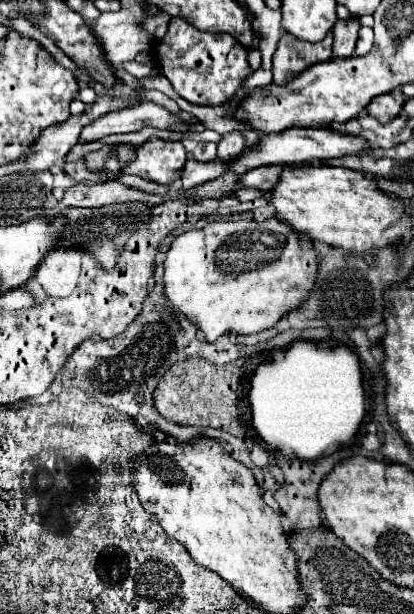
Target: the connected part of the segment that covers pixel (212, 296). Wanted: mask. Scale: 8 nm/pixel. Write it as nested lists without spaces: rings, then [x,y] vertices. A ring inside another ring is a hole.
[[[267,218],[263,222],[237,220],[237,222],[209,222],[199,230],[187,230],[179,234],[163,262],[163,288],[169,304],[189,318],[207,342],[215,342],[227,332],[235,334],[257,334],[265,328],[275,326],[275,322],[289,310],[297,308],[313,288],[317,274],[317,254],[311,246],[309,236],[291,230],[277,218]]]

